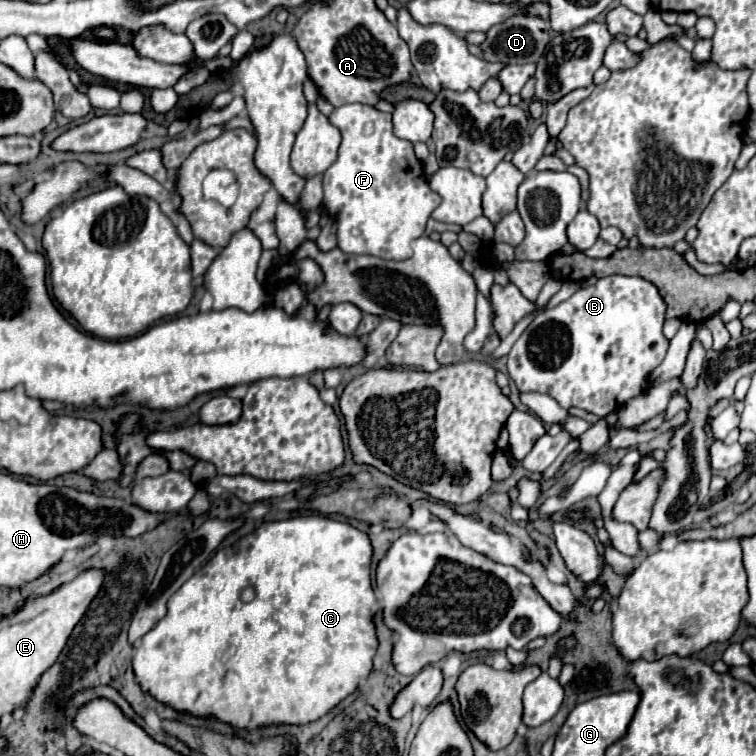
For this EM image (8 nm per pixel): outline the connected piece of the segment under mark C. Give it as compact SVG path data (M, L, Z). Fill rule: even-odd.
M297 516L277 522L265 522L253 534L247 534L239 540L237 548L223 548L215 554L215 558L197 574L193 574L167 602L167 614L157 622L157 626L141 638L141 644L135 648L133 670L137 680L145 692L155 696L159 702L181 710L191 712L195 716L217 716L219 720L239 726L239 728L257 728L265 724L309 724L325 716L331 708L335 708L341 700L353 694L359 686L361 676L367 678L373 668L373 656L379 646L373 610L377 604L375 592L371 588L371 556L373 546L365 532L353 528L351 524L337 522L325 516ZM245 588L253 588L255 598L251 602L241 600L241 592Z

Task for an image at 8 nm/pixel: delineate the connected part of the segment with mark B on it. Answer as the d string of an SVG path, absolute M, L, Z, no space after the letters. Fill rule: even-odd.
M613 274L613 276L605 276L601 280L597 280L595 284L591 286L583 286L579 288L569 300L561 302L559 306L555 308L547 308L545 312L541 312L531 324L529 328L521 334L521 338L513 344L511 352L509 352L509 360L507 360L507 370L509 370L509 376L511 380L515 382L515 386L519 388L519 392L541 392L541 394L549 394L553 396L563 408L581 408L581 410L587 410L595 416L607 416L609 412L613 410L619 410L627 400L639 396L647 384L649 384L649 376L651 372L663 362L665 354L667 354L667 348L669 348L669 340L663 336L663 324L665 324L665 310L667 310L667 304L665 300L661 298L657 286L645 278L639 278L639 276L621 276L621 274Z

